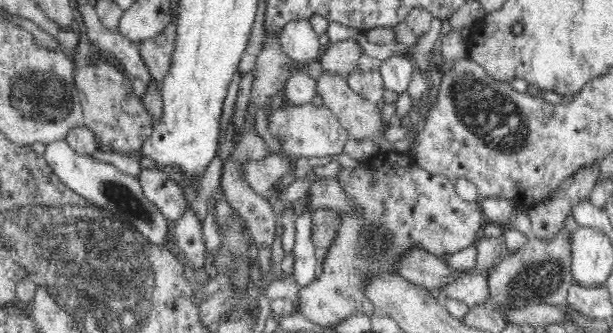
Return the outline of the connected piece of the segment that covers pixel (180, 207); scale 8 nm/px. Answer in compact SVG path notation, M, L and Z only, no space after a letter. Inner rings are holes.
M142 168L136 180L145 197L158 207L167 220L177 220L190 207L179 185L174 184L164 172L154 168Z

